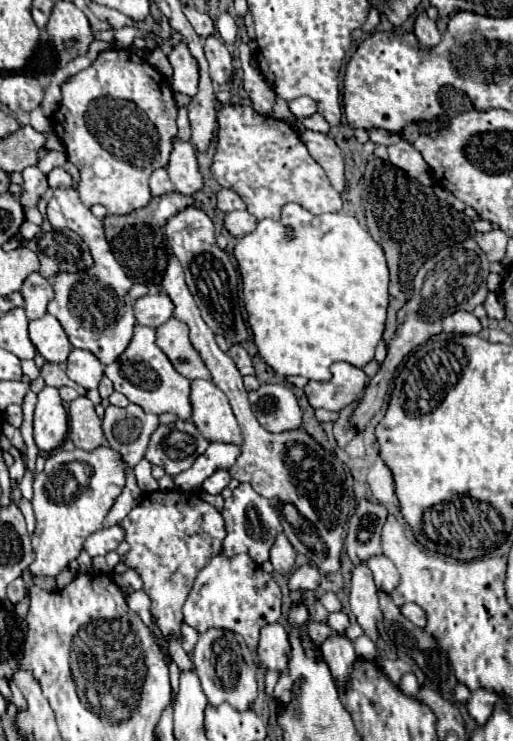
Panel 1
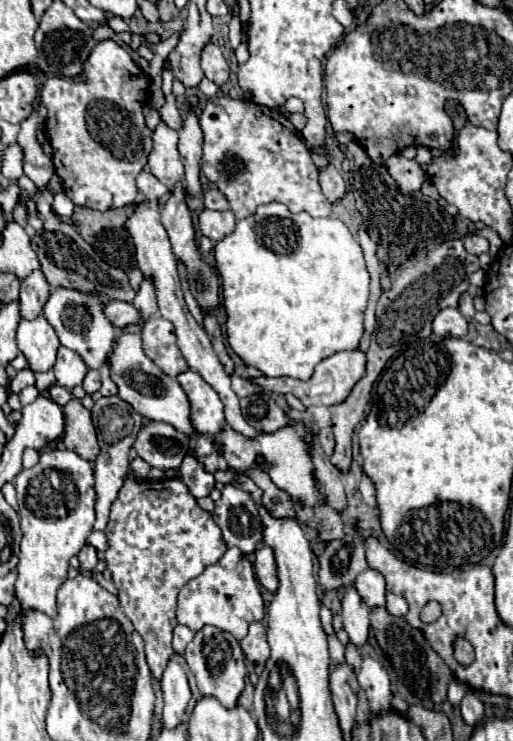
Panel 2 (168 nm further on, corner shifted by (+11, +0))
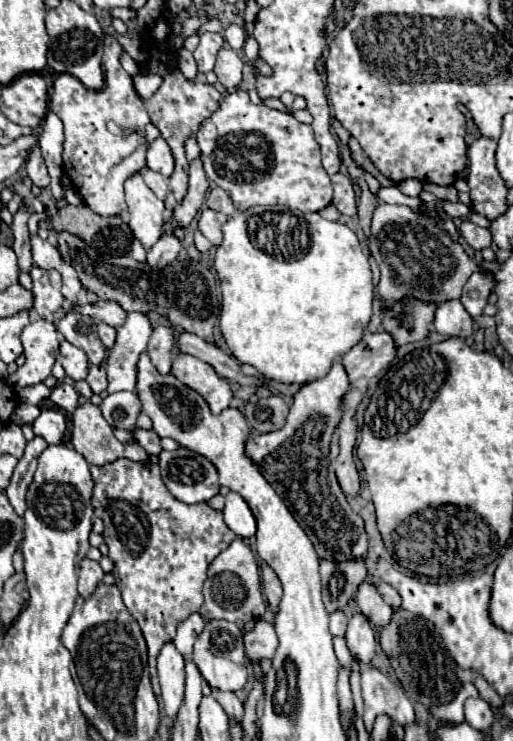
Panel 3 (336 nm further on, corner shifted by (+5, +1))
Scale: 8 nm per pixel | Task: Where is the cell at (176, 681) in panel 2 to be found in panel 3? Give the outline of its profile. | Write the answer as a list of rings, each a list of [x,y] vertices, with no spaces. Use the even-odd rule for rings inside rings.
[[[173,642],[163,644],[163,650],[159,652],[157,658],[157,672],[159,672],[159,682],[161,682],[161,698],[163,706],[169,718],[175,720],[177,710],[183,700],[185,692],[185,674],[183,674],[183,656],[175,648]]]

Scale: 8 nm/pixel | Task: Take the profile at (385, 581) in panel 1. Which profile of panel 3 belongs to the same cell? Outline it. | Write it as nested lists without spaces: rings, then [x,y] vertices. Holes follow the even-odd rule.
[[[363,582],[359,586],[359,592],[357,592],[355,602],[357,602],[357,606],[361,608],[361,612],[369,618],[369,622],[375,628],[387,626],[387,622],[393,616],[393,608],[389,604],[385,604],[385,600],[377,594],[373,582]]]

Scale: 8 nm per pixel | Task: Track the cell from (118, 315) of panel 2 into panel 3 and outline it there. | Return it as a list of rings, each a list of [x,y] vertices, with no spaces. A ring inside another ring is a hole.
[[[99,300],[95,304],[89,304],[89,302],[73,304],[73,306],[69,306],[69,310],[75,310],[79,314],[87,314],[89,318],[93,318],[95,324],[105,322],[105,324],[109,324],[113,328],[121,326],[125,322],[125,318],[127,318],[123,308],[119,304],[115,304],[115,302],[109,302],[109,300]]]

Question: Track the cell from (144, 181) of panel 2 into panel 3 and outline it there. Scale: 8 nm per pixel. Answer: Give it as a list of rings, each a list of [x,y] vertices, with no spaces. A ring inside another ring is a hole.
[[[147,170],[143,174],[143,178],[145,178],[145,184],[155,192],[155,196],[161,198],[161,200],[165,200],[165,196],[169,192],[169,178],[163,176],[163,174],[159,174],[159,172],[153,172],[153,170]]]

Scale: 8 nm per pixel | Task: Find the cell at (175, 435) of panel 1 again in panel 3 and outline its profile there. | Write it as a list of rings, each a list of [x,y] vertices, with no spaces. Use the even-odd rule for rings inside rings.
[[[135,428],[133,438],[147,450],[147,454],[159,454],[161,452],[161,444],[159,444],[159,436],[153,430],[143,430],[143,428]]]

